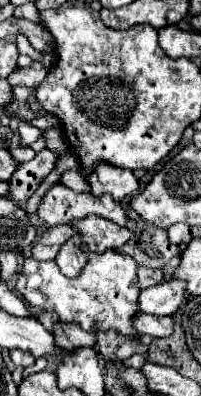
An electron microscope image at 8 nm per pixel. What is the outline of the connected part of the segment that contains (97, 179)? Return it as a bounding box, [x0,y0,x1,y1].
[88,165,140,201]

